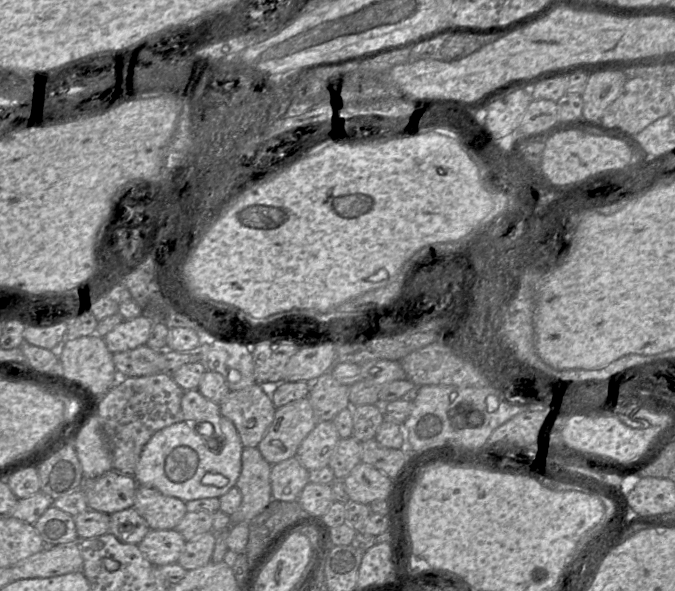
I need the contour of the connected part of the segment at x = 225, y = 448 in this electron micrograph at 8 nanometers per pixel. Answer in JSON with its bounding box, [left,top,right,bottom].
[133,416,244,502]

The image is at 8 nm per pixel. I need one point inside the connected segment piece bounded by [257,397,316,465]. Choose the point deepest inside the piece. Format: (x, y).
(292, 423)

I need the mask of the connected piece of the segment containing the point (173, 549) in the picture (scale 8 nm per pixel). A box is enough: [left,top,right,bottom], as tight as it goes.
[138,529,186,567]

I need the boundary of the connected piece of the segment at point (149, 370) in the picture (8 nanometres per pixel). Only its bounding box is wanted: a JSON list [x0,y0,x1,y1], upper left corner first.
[113,345,161,377]

